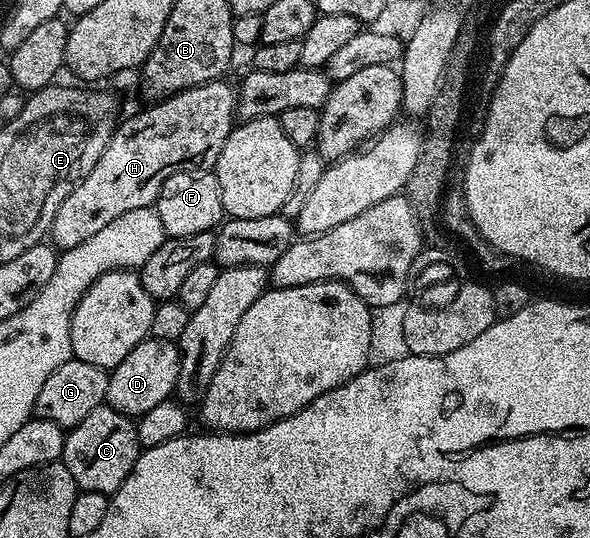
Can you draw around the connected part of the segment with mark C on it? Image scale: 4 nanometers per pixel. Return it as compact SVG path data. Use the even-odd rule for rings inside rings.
M101 405L65 434L62 462L70 469L70 477L74 477L80 491L97 491L111 496L134 469L141 450L135 422L113 407Z

